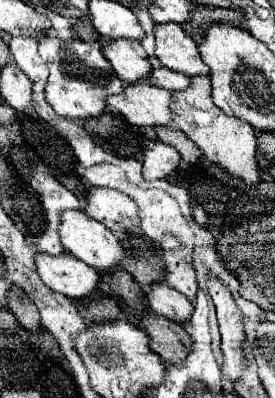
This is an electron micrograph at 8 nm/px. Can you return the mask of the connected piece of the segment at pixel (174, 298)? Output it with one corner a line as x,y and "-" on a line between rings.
166,283
150,285
146,291
146,301
152,311
178,323
182,323
186,317
192,315
192,303

